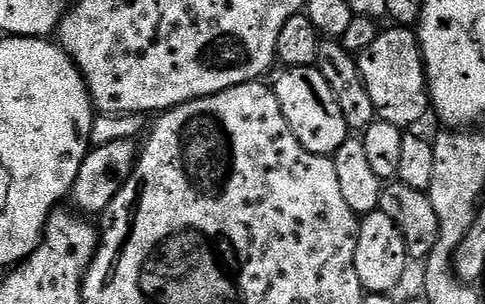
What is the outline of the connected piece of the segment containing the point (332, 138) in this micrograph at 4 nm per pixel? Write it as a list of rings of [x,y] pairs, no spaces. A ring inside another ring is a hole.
[[[285,68],[284,74],[274,84],[274,92],[282,107],[282,115],[290,127],[290,131],[306,147],[306,151],[316,153],[319,157],[327,157],[338,151],[342,143],[346,143],[350,130],[346,119],[342,119],[342,107],[338,107],[338,99],[334,99],[334,91],[330,91],[330,83],[322,79],[319,69]]]

